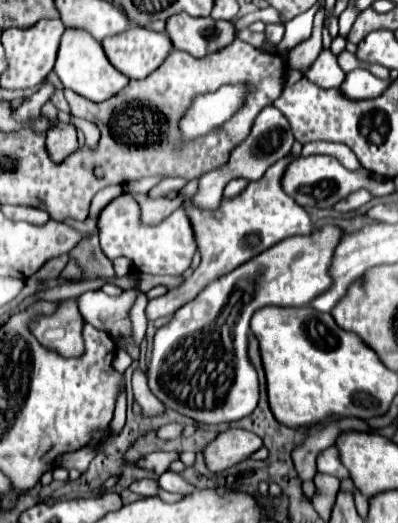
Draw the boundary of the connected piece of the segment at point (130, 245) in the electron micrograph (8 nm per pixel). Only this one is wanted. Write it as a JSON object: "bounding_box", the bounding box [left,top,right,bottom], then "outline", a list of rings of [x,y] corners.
{"bounding_box":[98,194,198,276],"outline":[[[124,194],[112,200],[98,218],[100,226],[100,248],[102,252],[114,260],[120,256],[126,256],[132,260],[136,270],[146,270],[148,274],[172,274],[180,276],[184,270],[190,268],[192,256],[198,250],[192,222],[186,214],[186,204],[182,204],[176,212],[172,212],[166,220],[162,220],[156,226],[148,226],[140,218],[140,206],[138,202]]]}

